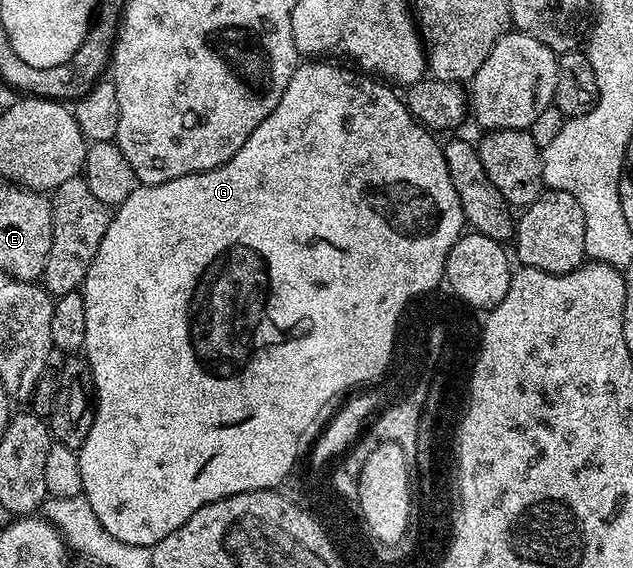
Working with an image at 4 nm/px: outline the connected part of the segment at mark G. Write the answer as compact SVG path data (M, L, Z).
M306 61L295 66L287 78L286 88L276 105L276 109L272 109L272 113L268 113L268 117L264 117L264 121L260 121L260 125L256 125L256 129L252 129L252 137L248 137L248 141L244 141L244 145L240 145L238 152L224 165L200 173L176 177L172 181L164 181L160 185L135 186L134 192L123 203L119 203L110 216L108 233L104 233L104 241L100 241L100 249L96 249L96 257L92 261L86 279L80 288L84 301L84 318L88 328L88 333L84 333L84 341L86 342L84 356L86 355L87 361L90 362L88 374L92 380L94 420L92 421L92 429L88 429L88 437L84 437L84 445L77 448L77 453L80 461L82 494L86 496L88 505L92 505L92 513L96 513L100 525L104 525L104 529L108 529L108 533L112 533L112 537L116 537L118 541L124 541L126 545L152 549L157 543L164 541L164 537L168 537L168 533L180 529L180 525L184 525L184 521L188 521L188 517L192 517L192 513L196 513L196 509L208 505L212 501L220 501L224 497L245 491L269 491L285 484L288 477L282 471L285 471L289 476L292 465L299 462L298 446L302 443L302 434L317 421L318 414L322 410L327 410L331 406L335 391L346 389L353 392L360 385L362 378L378 375L380 367L385 364L387 337L394 324L396 309L406 296L410 296L422 288L443 282L448 253L454 242L464 234L466 218L462 212L460 197L456 197L456 189L452 189L452 177L448 177L448 165L442 156L442 147L434 140L437 138L415 119L410 110L406 108L405 102L400 98L399 92L398 95L394 92L397 90L393 86L387 85L369 74L359 73L349 66L346 66L347 68L337 67L334 63L337 62Z

